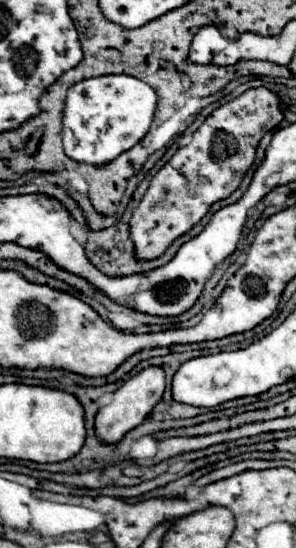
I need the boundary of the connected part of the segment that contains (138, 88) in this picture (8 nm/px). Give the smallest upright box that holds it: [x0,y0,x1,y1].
[64,75,156,167]

